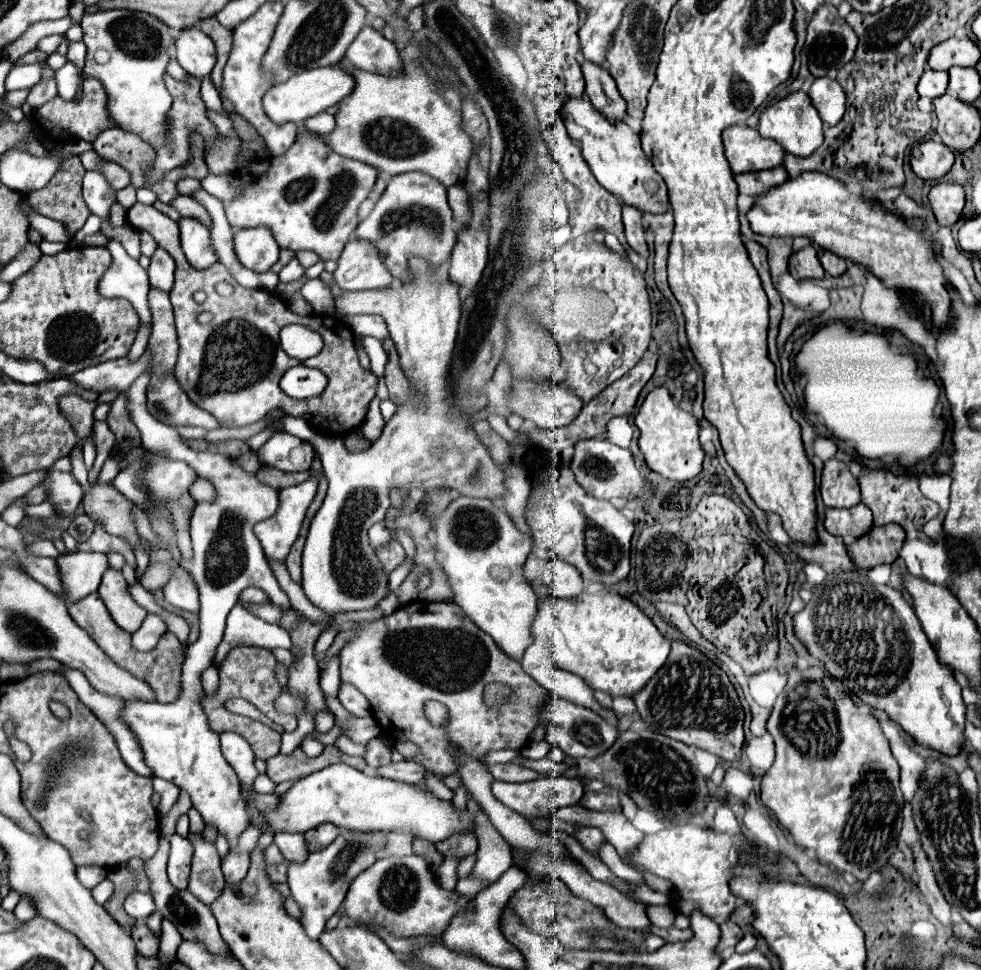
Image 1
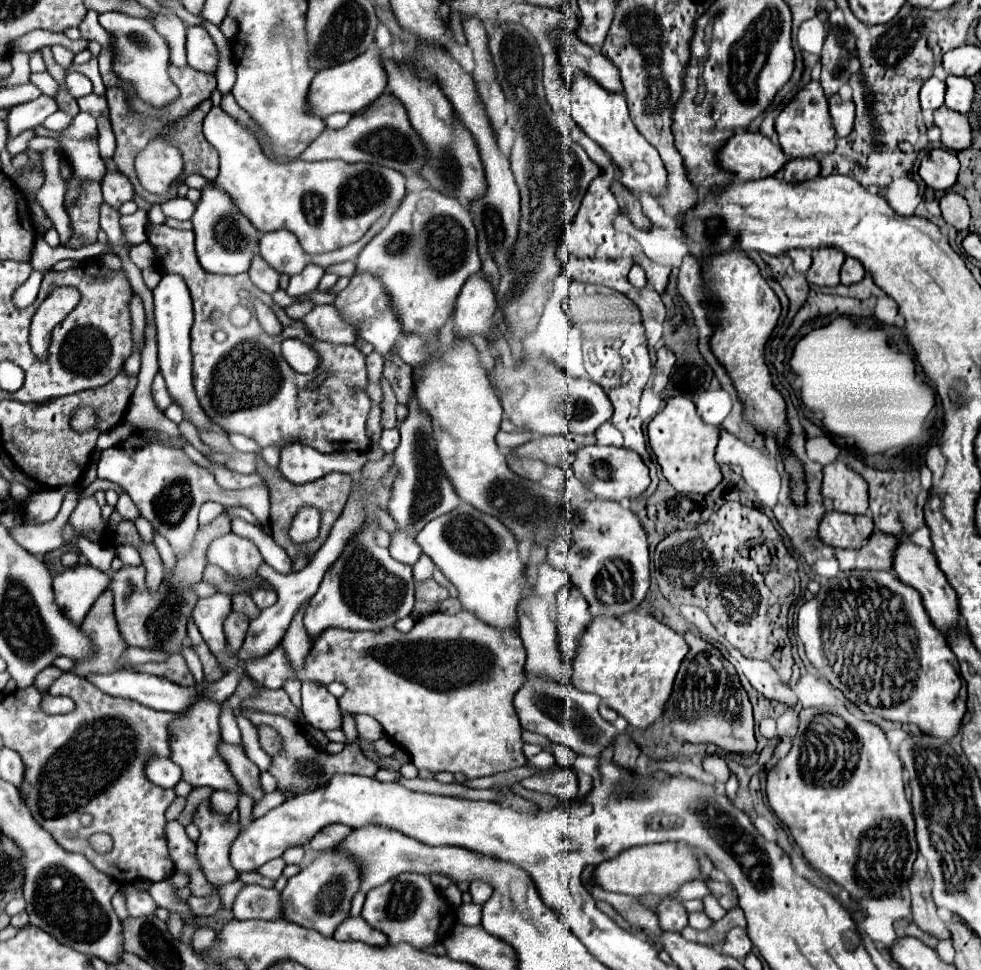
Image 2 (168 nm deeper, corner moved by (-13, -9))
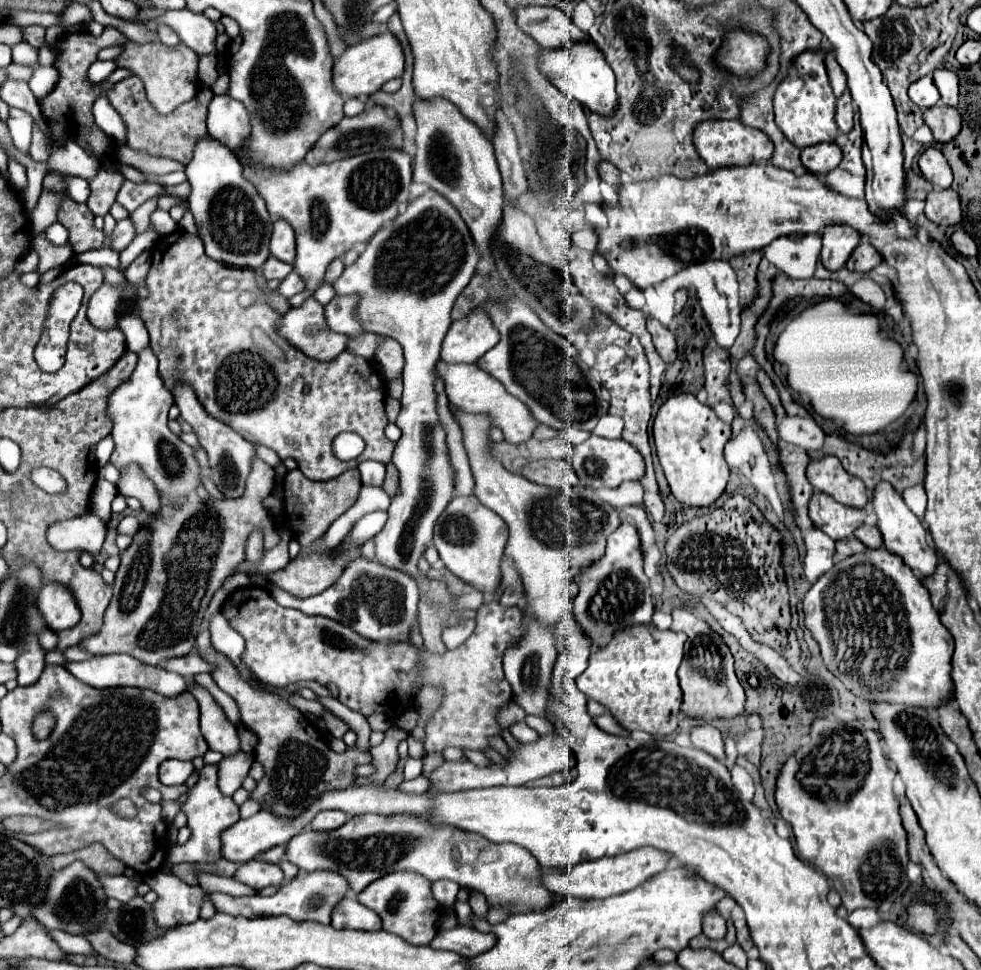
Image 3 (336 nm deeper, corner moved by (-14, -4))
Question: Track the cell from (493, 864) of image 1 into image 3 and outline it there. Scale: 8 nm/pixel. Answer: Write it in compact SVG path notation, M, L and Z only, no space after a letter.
M472 893L468 903L470 903L470 907L472 907L472 913L474 913L474 915L478 915L478 917L486 917L486 913L488 913L490 905L486 903L486 897L484 897L484 895L480 895L480 893Z

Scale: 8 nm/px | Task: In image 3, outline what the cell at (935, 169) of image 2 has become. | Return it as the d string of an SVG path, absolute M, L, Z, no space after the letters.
M930 147L926 149L920 159L918 159L922 177L926 181L930 181L936 189L948 189L952 185L952 169L946 161L946 157L942 155L942 151Z

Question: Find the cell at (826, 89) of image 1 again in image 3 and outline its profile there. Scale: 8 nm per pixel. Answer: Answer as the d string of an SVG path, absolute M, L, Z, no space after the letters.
M846 91L836 105L836 125L842 133L848 133L854 127L854 109L852 109L852 97Z

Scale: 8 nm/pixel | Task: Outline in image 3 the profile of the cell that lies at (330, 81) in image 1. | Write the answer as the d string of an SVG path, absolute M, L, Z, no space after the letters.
M384 31L380 35L374 35L370 39L364 39L356 45L350 45L342 57L334 63L334 87L342 97L356 97L366 99L372 93L376 93L386 81L396 79L404 71L404 51L400 41L390 33Z

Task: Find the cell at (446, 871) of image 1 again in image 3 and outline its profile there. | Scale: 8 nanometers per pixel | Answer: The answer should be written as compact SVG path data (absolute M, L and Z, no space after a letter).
M436 881L432 883L432 895L434 899L442 905L442 907L452 907L456 903L456 895L458 895L458 885L452 881Z

